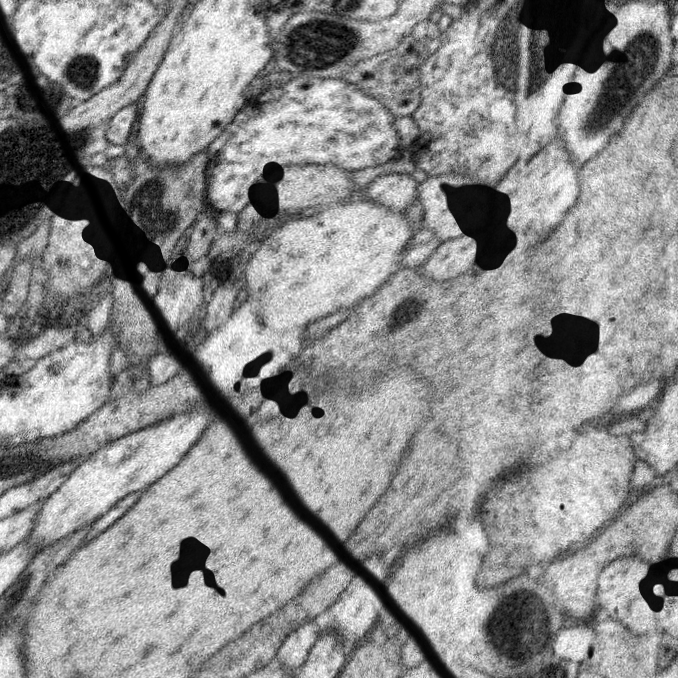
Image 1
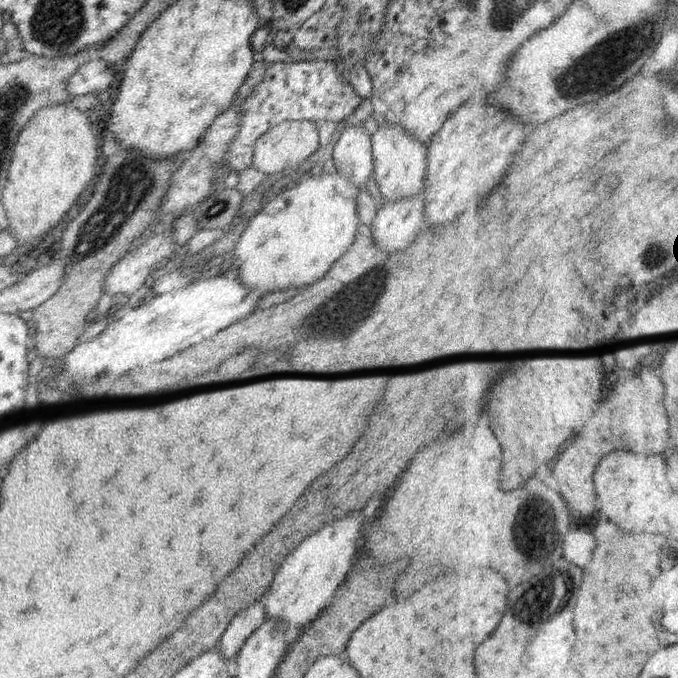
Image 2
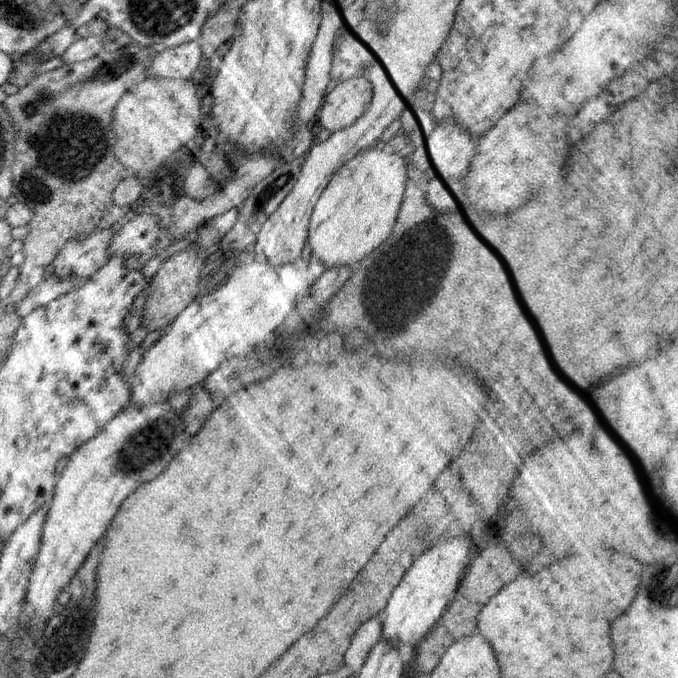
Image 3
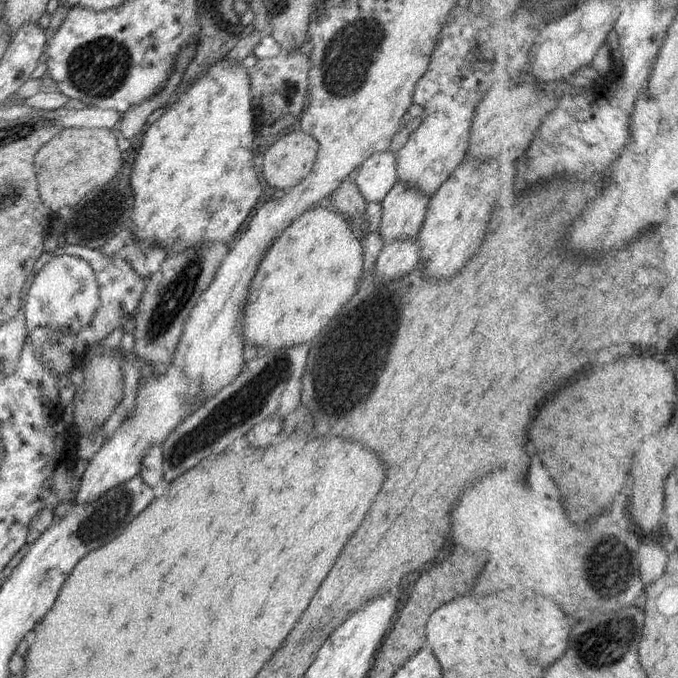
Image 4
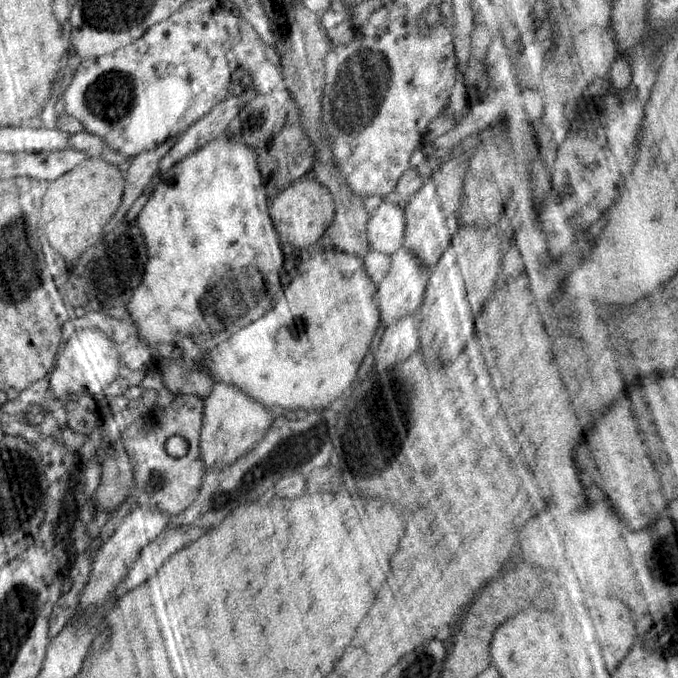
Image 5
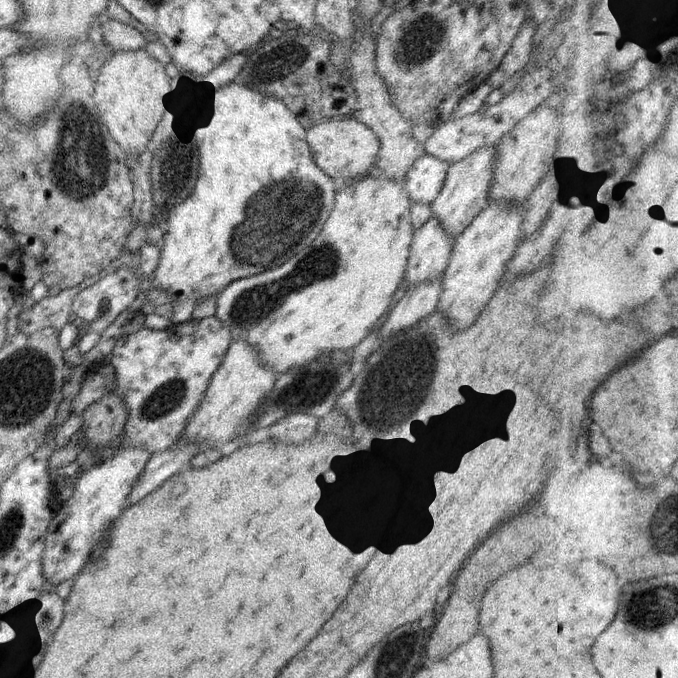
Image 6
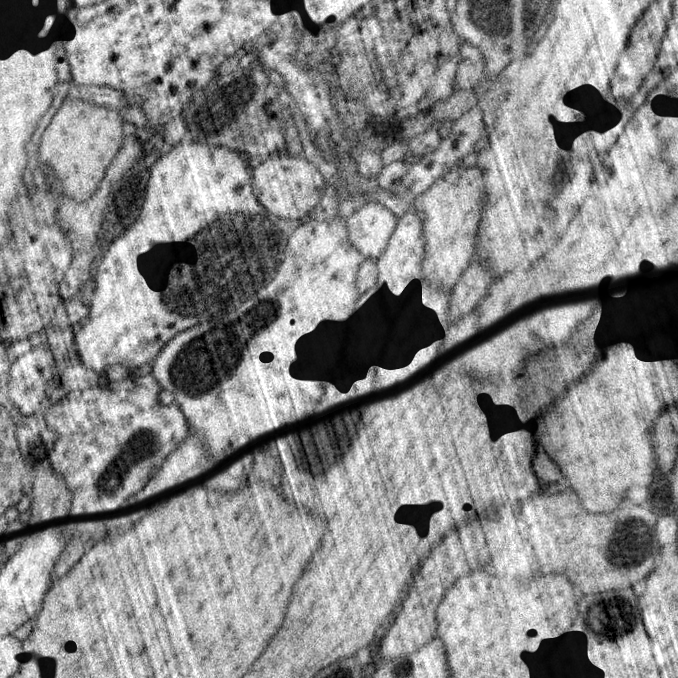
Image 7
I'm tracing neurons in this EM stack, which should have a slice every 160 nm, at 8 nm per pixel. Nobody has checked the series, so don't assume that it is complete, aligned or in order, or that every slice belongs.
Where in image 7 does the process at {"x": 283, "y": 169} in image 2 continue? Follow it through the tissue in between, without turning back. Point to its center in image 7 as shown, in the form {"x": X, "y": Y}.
{"x": 289, "y": 187}

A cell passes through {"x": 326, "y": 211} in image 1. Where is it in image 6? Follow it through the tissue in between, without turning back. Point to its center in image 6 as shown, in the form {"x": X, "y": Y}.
{"x": 326, "y": 299}

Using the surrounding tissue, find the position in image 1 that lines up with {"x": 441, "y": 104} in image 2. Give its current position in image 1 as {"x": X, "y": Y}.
{"x": 494, "y": 175}

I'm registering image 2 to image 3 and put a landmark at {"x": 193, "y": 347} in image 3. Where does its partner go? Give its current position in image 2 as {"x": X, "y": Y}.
{"x": 76, "y": 386}

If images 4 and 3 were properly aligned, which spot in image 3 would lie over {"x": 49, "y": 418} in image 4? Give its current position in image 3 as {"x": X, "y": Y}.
{"x": 94, "y": 344}

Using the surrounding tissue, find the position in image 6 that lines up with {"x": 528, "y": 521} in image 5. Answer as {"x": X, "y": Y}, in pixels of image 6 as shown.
{"x": 532, "y": 470}

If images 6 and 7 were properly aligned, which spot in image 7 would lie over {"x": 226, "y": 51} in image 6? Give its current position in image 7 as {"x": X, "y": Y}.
{"x": 179, "y": 90}

